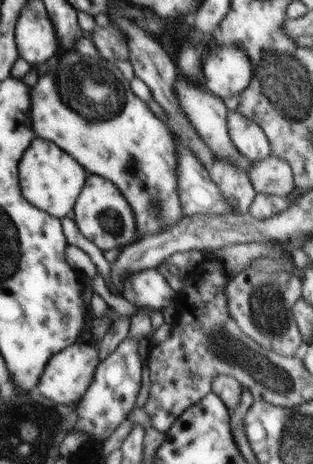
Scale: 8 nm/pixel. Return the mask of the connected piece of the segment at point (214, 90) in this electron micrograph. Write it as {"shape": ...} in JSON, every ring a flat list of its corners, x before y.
{"shape":[[213,44,210,56,202,65,205,75,204,89,217,98,238,95,251,82,253,63,238,46]]}

